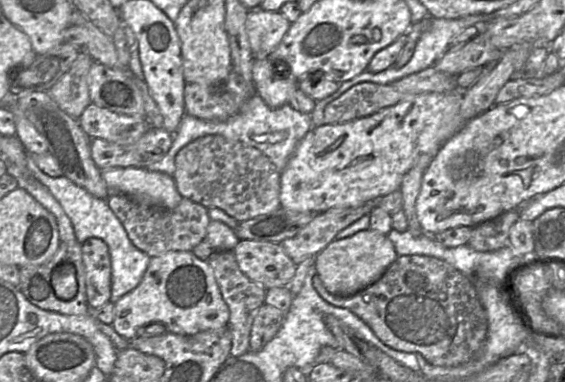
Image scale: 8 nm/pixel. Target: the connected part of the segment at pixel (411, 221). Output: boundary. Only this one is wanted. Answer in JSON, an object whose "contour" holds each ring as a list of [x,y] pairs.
{"contour":[[[421,156],[418,163],[404,175],[399,188],[402,194],[402,211],[408,221],[407,230],[415,237],[424,234],[416,213],[416,199],[420,191],[422,176],[431,161],[431,156]]]}

